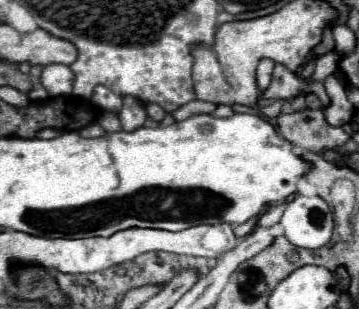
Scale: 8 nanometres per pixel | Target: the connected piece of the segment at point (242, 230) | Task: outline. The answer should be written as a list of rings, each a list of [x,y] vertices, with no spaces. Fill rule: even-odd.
[[[262,210],[258,216],[250,218],[248,222],[234,226],[234,234],[236,234],[236,238],[244,238],[244,236],[248,236],[248,234],[250,234],[250,232],[256,228],[256,224],[258,224],[258,220],[260,220],[260,216],[262,216],[262,214],[264,214],[264,210]]]

